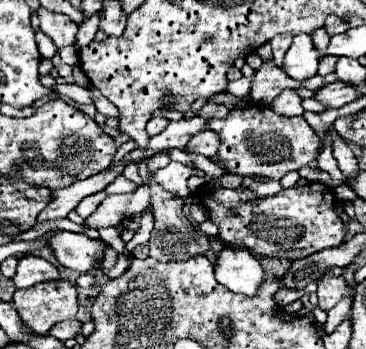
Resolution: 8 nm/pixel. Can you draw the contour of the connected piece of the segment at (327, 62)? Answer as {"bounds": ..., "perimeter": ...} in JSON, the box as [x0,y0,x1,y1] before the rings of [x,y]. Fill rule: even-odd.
{"bounds":[317,55,337,76],"perimeter":[[[327,55],[327,57],[323,57],[321,59],[321,63],[318,65],[317,74],[320,76],[326,76],[330,73],[335,72],[337,64],[337,57],[331,57],[331,55]]]}

